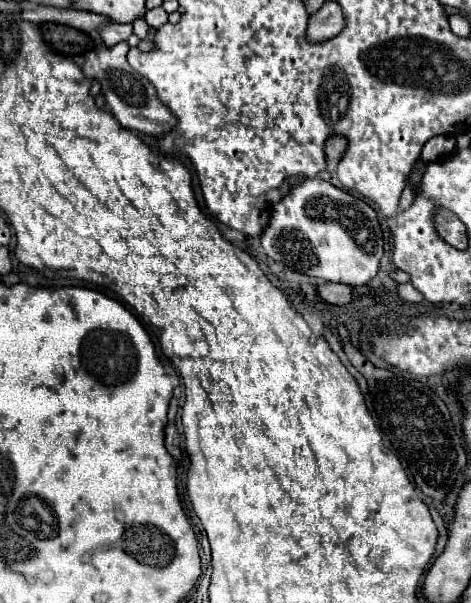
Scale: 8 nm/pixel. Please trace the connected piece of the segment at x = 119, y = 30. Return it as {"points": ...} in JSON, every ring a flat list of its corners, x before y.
{"points":[[113,22,111,26,101,28,101,36,103,36,103,44,105,44,105,46,115,46,115,44,119,44,119,42,123,42,123,40,129,40,131,34,133,34,131,24]]}

